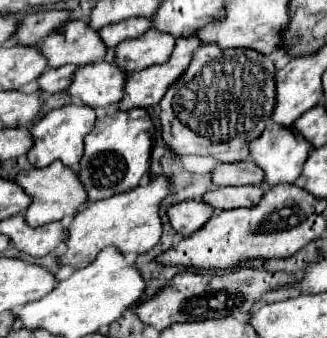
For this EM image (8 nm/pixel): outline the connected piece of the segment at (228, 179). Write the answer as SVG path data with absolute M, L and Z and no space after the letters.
M252 161L226 163L214 169L214 187L224 185L264 185L264 171Z

